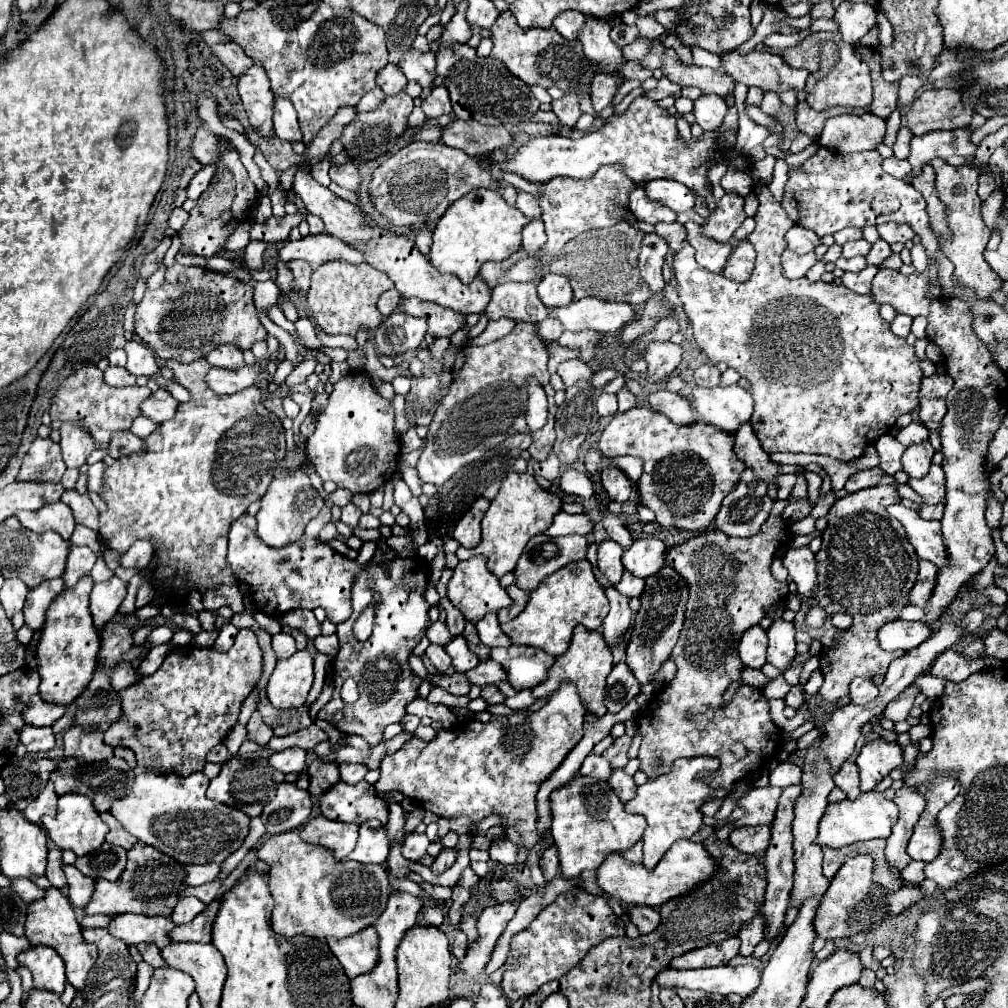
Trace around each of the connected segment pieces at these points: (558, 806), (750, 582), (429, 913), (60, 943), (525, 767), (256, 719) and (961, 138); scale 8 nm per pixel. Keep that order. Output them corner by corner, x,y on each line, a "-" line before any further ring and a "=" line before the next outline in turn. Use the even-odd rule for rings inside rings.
581,774
551,792
551,812
551,836
559,848
563,878
575,878
583,870
597,870
605,852
623,852
631,848
637,840
641,840
645,830
645,818
625,812
623,802
605,780
=
769,516
769,520
763,524
761,532
753,538
729,538
719,530
705,530
699,536
689,538
683,544
677,544
667,550
665,554
665,564
671,566
689,586
689,600
687,600
687,610
685,610
685,624
679,634
679,640
675,644
675,650
671,654
671,660
677,664
677,674
675,678
651,700
651,714
645,712
645,708
637,714
637,724
639,730
643,732
643,744
639,748
639,760
641,760
641,770
647,772
649,780
655,776
661,776
669,772
673,760
683,758
683,756
713,756
721,760
721,768
717,770
717,780
713,780
713,788
733,788
737,780
751,778
751,774
759,772
765,762
771,758
773,750
779,748
779,744
769,744
775,734
779,734
779,728
773,724
769,716
769,706
767,698
763,696
760,689
742,683
737,690
737,696
731,700
721,710
721,696
727,690
727,686
735,680
741,680
741,670
743,662
737,654
737,646
741,640
741,634
759,624
767,614
767,606
781,604
783,598
789,594
789,588
785,582
779,582
771,576
771,562
775,552
791,542
791,532
783,516
-
685,712
693,714
693,720
685,720
-
741,742
747,748
745,758
737,758
731,752
731,744
=
431,902
429,906
423,908
423,920
427,926
441,926
445,920
443,910
437,906
437,902
=
49,890
43,900
37,900
33,904
29,904
27,922
25,922
25,936
31,942
31,946
51,946
53,950
57,950
59,956
65,962
67,980
75,986
77,992
81,992
85,988
87,974
89,974
89,970
95,964
97,946
95,944
87,944
83,940
81,928
79,928
79,924
75,920
75,914
73,914
73,908
71,908
69,900
61,892
=
569,682
561,684
549,698
547,704
539,710
517,710
509,716
491,716
489,722
465,720
453,726
451,730
439,730
437,738
423,742
411,738
395,754
389,754
381,762
381,778
373,784
377,792
401,792
405,798
411,798
419,808
429,810
441,818
467,816
471,822
479,822
489,814
501,814
507,826
515,826
527,848
537,844
537,806
535,794
539,784
561,764
567,752
583,736
583,716
585,706
579,698
577,688
=
253,712
251,720
249,720
249,724
247,724
247,736
249,736
249,740
253,740
253,742
257,742
257,744
261,744
261,746
265,746
265,744
273,738
271,726
267,726
267,724
263,722
263,718
261,718
259,712
=
963,128
949,130
949,132
927,132
923,136
913,136
911,140
911,174
903,178
903,182
911,184
915,176
919,176
921,166
927,164
931,158
947,158
947,156
973,156
975,146
969,142
969,132

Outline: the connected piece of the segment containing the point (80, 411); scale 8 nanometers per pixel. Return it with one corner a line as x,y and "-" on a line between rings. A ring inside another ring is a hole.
85,366
73,376
69,376
57,390
53,402
51,402
51,418
53,420
71,420
81,418
85,420
91,436
95,438
97,448
107,448
111,442
111,436
115,432
123,432
131,428
131,422
141,414
139,404
149,396
151,390
139,388
139,386
127,386
127,388
111,388
103,382
103,372
95,366

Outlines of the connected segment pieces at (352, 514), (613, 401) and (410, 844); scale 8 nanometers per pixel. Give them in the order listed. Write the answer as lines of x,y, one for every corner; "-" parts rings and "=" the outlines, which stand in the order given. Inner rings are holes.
347,504
347,506
343,508
341,522
345,522
349,528
355,528
355,526
357,526
357,522
359,522
359,516
361,516
361,512
359,512
353,504
=
603,392
597,400
597,412
601,416
613,416
617,412
617,396
=
413,832
413,834
405,836
405,848
403,848
405,858
417,862
421,856
427,854
427,846
429,846
429,838
427,838
427,834

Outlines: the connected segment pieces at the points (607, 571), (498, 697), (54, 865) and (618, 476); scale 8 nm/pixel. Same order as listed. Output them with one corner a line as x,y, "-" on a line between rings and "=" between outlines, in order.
605,540
599,544
597,548
597,556
599,556
599,570
605,574
605,578
611,582
611,584
617,584
621,574
623,574
623,564
621,564
621,546
613,540
=
485,686
485,688
481,688
481,698
483,698
487,704
505,702
505,696
497,690
497,686
=
51,848
49,850
49,864
47,864
47,880
51,882
51,886
55,888
65,888
65,874
63,874
63,862
61,862
61,850
59,848
=
607,466
601,472
601,484
607,490
609,498
615,502
627,502
631,496
631,480
615,466

